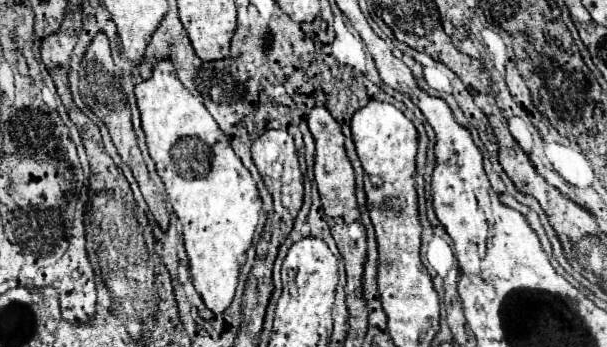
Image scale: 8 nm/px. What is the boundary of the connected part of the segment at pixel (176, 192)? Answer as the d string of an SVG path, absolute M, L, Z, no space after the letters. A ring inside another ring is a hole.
M169 59L159 61L153 75L135 85L135 97L149 155L183 225L193 287L213 313L223 313L235 295L239 257L249 249L257 227L261 211L257 185L205 105L181 85Z

